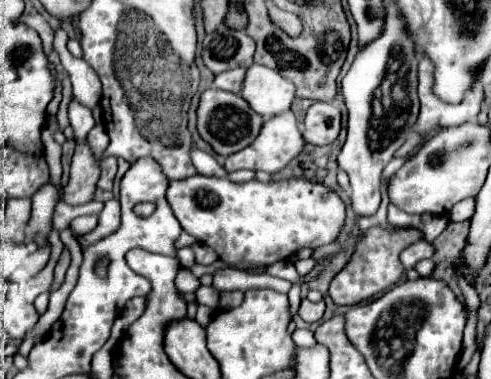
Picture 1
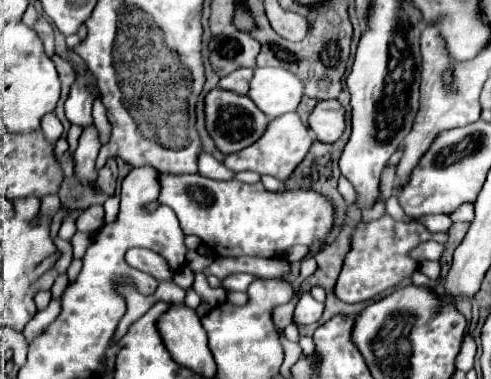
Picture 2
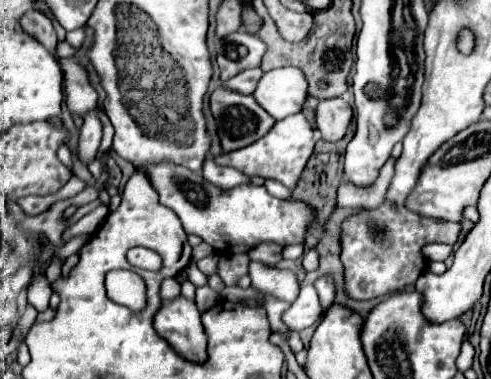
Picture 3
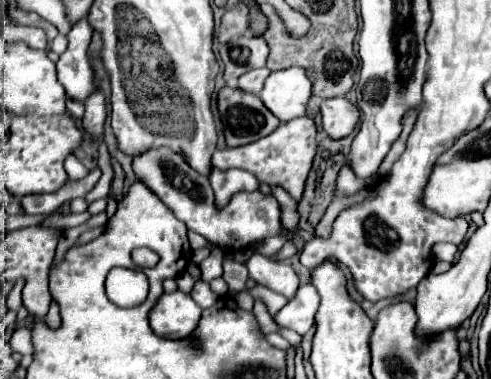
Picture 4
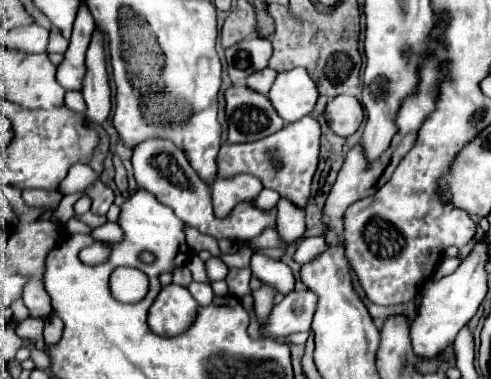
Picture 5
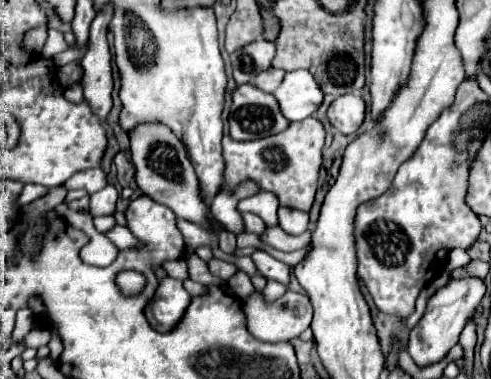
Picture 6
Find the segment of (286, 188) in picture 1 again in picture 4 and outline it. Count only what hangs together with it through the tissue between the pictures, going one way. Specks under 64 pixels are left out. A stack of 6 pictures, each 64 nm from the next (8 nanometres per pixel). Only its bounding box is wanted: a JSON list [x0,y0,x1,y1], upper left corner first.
[132,148,284,250]

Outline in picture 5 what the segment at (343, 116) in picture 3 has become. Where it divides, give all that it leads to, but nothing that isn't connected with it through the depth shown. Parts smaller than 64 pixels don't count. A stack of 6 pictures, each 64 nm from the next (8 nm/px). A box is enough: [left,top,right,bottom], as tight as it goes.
[326,96,364,136]

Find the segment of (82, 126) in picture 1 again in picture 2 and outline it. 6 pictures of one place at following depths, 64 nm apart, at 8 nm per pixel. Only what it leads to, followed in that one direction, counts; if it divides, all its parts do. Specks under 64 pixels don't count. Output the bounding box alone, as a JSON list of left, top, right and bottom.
[66,82,94,126]

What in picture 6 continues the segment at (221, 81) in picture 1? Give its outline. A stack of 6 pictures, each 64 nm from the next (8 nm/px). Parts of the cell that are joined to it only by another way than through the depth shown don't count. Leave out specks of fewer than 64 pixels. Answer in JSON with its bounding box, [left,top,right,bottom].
[256,68,284,92]

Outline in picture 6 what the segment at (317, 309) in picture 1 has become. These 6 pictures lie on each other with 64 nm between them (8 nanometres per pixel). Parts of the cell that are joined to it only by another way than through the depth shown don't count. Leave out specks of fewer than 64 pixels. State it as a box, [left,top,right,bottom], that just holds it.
[242,290,312,342]

